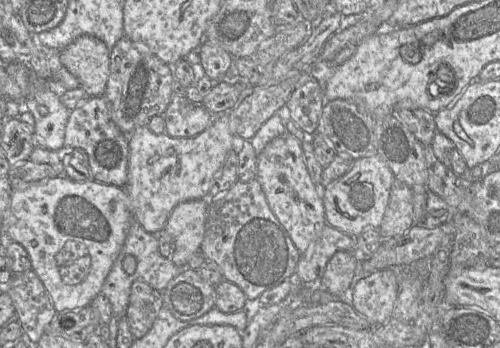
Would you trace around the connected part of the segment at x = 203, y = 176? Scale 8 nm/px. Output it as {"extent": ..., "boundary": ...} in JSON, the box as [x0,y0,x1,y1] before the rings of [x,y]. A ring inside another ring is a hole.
{"extent":[124,113,234,236],"boundary":[[[229,113],[213,115],[211,124],[192,138],[170,137],[166,133],[154,134],[147,126],[138,127],[129,134],[128,180],[124,189],[131,201],[133,217],[146,232],[157,236],[175,206],[185,201],[208,197],[212,180],[232,150],[234,138],[229,128]]]}

